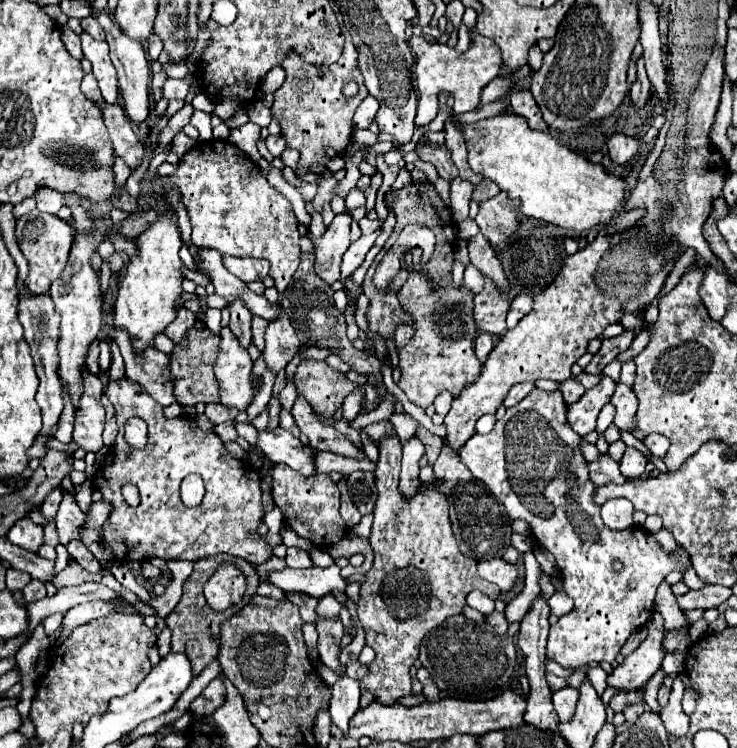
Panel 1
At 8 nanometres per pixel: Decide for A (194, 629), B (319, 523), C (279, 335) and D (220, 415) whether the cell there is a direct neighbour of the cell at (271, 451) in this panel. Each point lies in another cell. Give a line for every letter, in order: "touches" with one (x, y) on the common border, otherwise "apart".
A: apart
B: touches (295, 470)
C: apart
D: apart

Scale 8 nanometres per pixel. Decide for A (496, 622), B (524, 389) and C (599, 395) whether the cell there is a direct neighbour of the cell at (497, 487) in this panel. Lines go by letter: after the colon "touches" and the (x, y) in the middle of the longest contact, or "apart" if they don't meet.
A: apart
B: touches (523, 398)
C: touches (570, 425)

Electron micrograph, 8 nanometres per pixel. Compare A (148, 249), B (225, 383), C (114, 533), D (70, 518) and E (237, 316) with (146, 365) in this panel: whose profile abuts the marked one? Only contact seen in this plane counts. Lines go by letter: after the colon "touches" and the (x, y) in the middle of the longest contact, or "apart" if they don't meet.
A: touches (131, 340)
B: apart
C: touches (145, 390)
D: apart
E: apart

